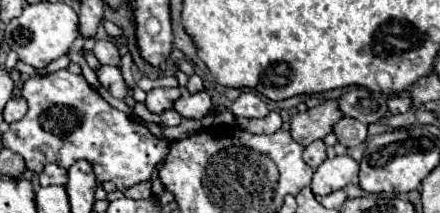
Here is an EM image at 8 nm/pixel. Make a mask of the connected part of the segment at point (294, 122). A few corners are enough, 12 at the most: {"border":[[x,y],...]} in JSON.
{"border":[[326,104],[294,114],[290,134],[308,146],[330,134],[340,118],[338,104]]}

